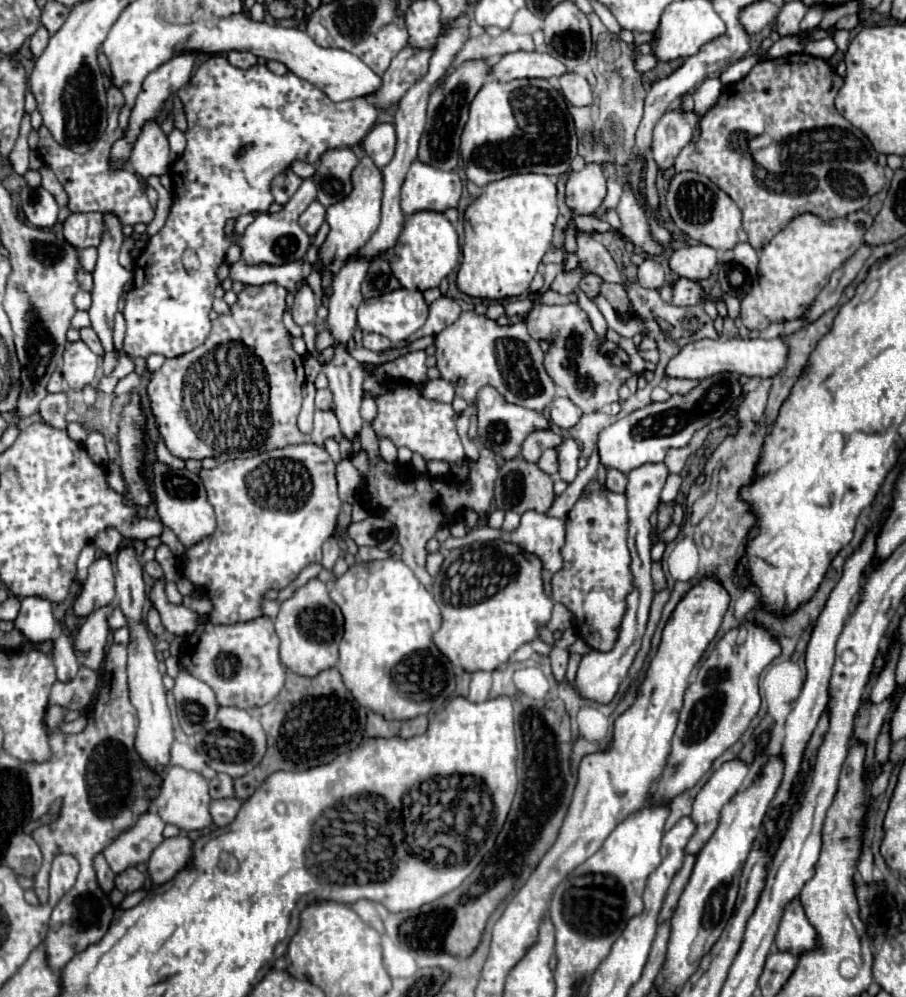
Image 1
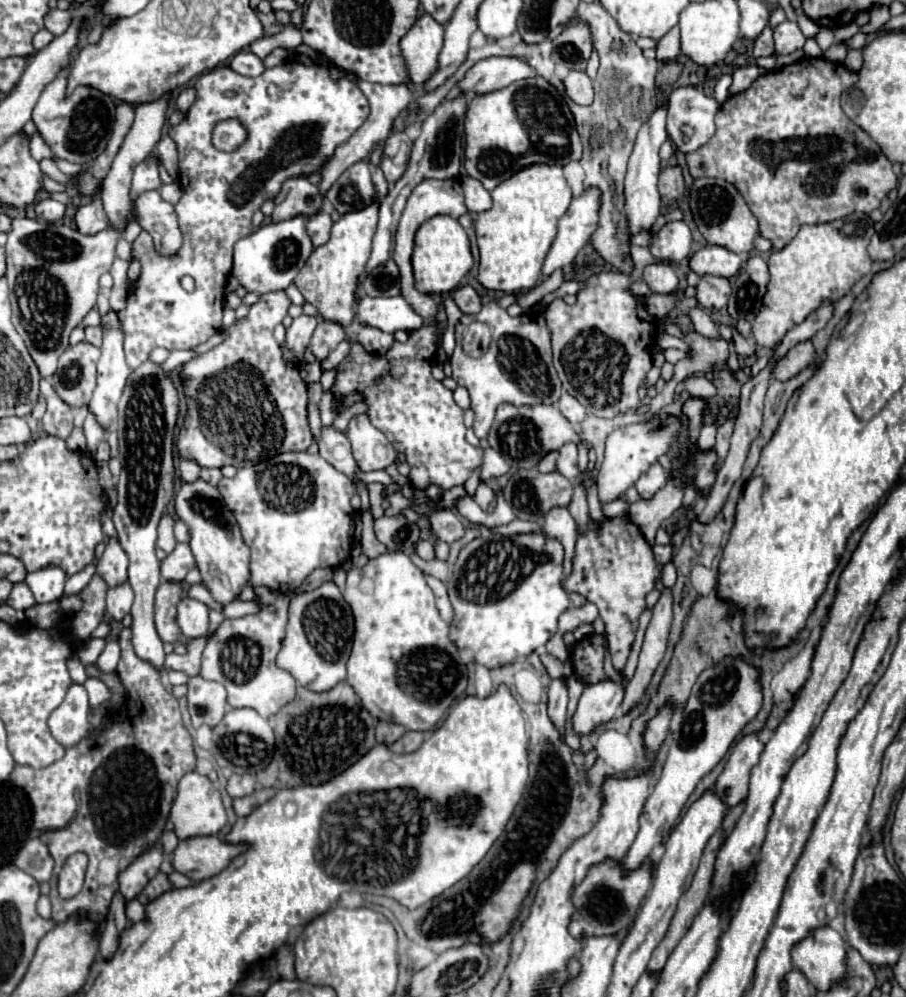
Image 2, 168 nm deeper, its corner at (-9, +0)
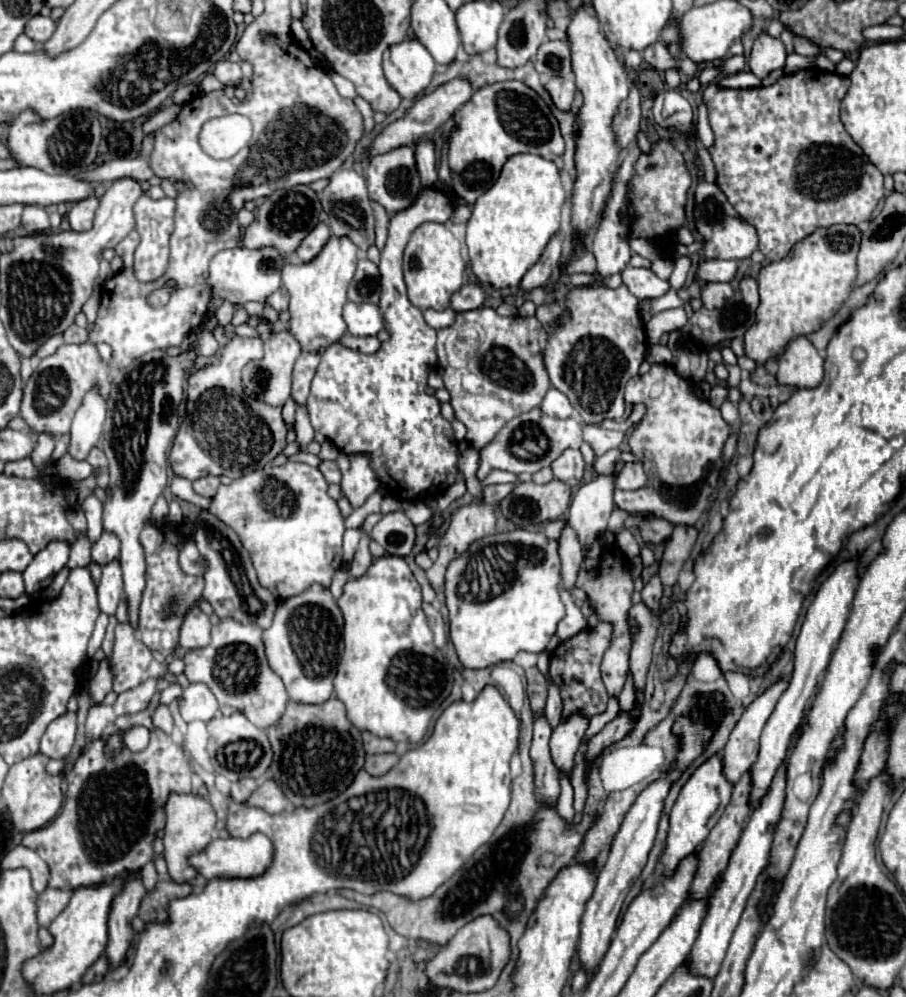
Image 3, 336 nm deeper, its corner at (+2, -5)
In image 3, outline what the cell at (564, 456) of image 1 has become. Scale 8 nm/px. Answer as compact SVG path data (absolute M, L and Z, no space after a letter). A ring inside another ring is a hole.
M566 527L562 531L562 537L560 537L560 559L562 559L562 585L566 591L572 593L574 589L574 583L578 579L578 573L582 569L582 561L584 561L584 555L582 555L582 549L578 545L578 539L574 537L574 531L570 527Z

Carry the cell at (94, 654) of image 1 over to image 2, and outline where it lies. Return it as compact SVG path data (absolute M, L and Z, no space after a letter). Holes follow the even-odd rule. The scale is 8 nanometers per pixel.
M127 582L107 590L107 618L111 622L121 622L123 616L131 610L131 604L133 604L133 590L129 588Z

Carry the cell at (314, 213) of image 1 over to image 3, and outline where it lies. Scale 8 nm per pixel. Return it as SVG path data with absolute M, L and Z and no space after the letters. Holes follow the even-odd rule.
M318 223L310 233L308 237L302 241L302 245L298 247L298 257L302 263L308 263L312 261L320 251L322 247L326 245L326 241L330 239L330 227L326 223Z

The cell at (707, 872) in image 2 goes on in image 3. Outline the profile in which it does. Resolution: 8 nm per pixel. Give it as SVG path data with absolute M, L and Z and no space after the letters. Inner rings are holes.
M746 771L740 777L740 781L734 785L732 799L730 799L728 807L724 809L722 817L718 819L718 823L714 825L714 829L710 831L710 835L704 839L704 843L698 849L700 865L698 865L698 871L696 871L690 893L706 893L706 889L710 889L710 885L714 885L714 877L718 877L718 873L724 873L724 869L728 865L728 859L730 859L730 853L734 851L734 847L736 847L736 843L738 843L738 839L744 831L746 817L750 817L750 813L752 813L752 809L750 809L750 791L752 791L752 777L750 777L750 771Z

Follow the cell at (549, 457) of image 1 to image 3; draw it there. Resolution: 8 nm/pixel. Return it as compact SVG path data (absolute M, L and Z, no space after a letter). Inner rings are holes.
M566 449L566 453L562 453L554 465L552 465L554 477L564 481L570 487L580 485L582 475L584 475L584 457L578 449Z

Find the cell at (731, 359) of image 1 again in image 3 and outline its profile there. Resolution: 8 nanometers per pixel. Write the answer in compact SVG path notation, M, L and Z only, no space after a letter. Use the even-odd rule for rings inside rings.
M798 337L780 355L776 377L782 385L818 387L824 377L824 359L808 337Z

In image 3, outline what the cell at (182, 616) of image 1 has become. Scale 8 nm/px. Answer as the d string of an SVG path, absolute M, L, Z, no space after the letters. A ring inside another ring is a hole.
M196 605L194 609L190 609L190 613L186 615L186 621L182 623L180 647L186 651L206 647L210 643L210 629L212 625L210 625L208 615L202 613L200 607Z

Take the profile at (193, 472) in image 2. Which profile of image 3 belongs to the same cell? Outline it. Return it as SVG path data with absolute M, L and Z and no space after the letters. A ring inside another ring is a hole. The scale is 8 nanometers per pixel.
M176 477L176 479L172 481L172 485L170 485L170 487L172 487L172 493L174 493L176 497L186 499L186 501L190 501L190 503L194 503L194 505L198 505L198 507L202 507L202 509L208 509L208 507L210 507L210 499L200 497L198 493L194 493L192 483L190 483L190 481L186 481L186 479Z

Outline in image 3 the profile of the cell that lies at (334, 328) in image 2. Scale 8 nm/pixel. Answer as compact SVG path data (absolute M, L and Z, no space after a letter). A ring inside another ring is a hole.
M306 351L300 353L292 375L292 399L296 405L306 403L306 397L310 393L310 381L316 373L318 361L320 361L320 353L306 353Z

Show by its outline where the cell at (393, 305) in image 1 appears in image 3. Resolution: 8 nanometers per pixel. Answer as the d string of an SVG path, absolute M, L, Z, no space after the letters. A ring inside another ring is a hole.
M346 303L342 315L348 325L350 335L368 337L368 335L376 335L380 329L384 329L384 321L382 321L382 315L378 313L378 305Z

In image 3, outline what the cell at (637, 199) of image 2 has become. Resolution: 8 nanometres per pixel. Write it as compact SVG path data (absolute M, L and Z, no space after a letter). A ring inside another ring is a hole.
M636 147L632 153L626 155L626 159L622 159L622 165L618 169L618 181L614 181L614 197L610 197L610 205L606 205L606 213L602 217L602 225L598 225L598 229L594 231L594 237L592 237L592 253L596 255L596 261L598 261L598 275L600 277L610 277L614 273L620 273L628 261L630 261L630 247L626 245L626 239L628 239L628 223L622 223L622 217L620 217L620 211L626 207L626 195L628 195L628 181L632 177L632 167L634 167L634 161L638 159L640 155L640 149Z

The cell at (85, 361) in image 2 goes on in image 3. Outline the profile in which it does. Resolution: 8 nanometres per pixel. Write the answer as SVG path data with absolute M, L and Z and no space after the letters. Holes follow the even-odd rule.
M92 343L82 345L60 345L58 351L40 361L36 371L24 383L20 417L32 429L32 433L48 433L52 437L60 437L70 431L70 423L78 407L82 405L82 397L90 389L98 389L98 393L108 399L110 393L110 367L98 355Z

